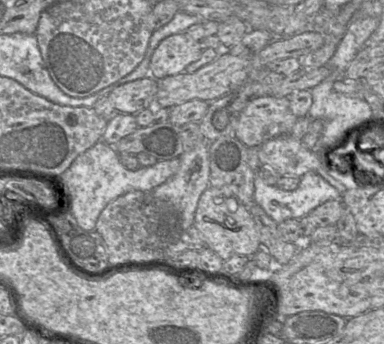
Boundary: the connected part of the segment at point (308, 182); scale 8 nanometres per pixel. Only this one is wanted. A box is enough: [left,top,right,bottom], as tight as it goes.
[253,169,340,223]

